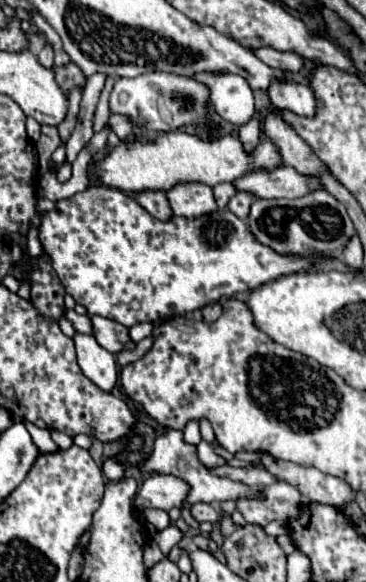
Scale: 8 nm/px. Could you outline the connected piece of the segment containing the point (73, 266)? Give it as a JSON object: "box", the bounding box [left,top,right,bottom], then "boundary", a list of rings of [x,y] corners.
{"box":[40,185,308,327],"boundary":[[[96,185],[68,199],[56,201],[54,209],[42,215],[40,243],[52,259],[52,267],[60,275],[66,293],[72,295],[76,303],[84,305],[90,315],[102,315],[126,327],[140,321],[160,323],[164,319],[186,315],[218,299],[252,291],[280,275],[308,267],[308,259],[282,257],[270,247],[260,245],[248,231],[246,223],[228,209],[212,211],[212,219],[210,215],[202,215],[196,219],[170,217],[168,221],[160,221],[122,191]]]}

